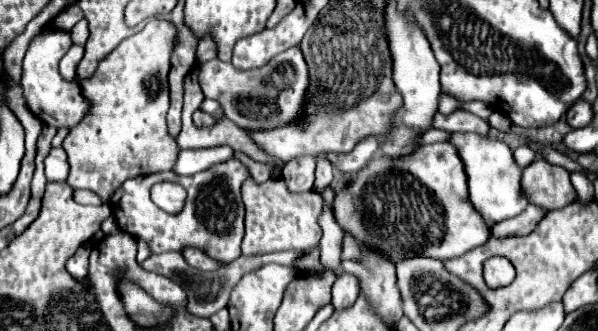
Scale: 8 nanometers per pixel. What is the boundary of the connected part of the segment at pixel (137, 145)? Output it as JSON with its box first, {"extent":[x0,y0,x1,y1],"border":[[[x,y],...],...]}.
{"extent":[64,20,178,202],"border":[[[150,20],[138,34],[120,42],[112,54],[108,54],[92,78],[80,82],[86,100],[90,102],[88,114],[70,128],[70,134],[64,140],[64,150],[68,154],[70,174],[68,184],[72,188],[86,188],[96,192],[104,202],[110,200],[112,192],[128,178],[170,170],[176,162],[178,148],[172,136],[166,130],[166,112],[170,106],[168,100],[168,72],[170,72],[170,54],[174,48],[174,24],[166,20]]]}

